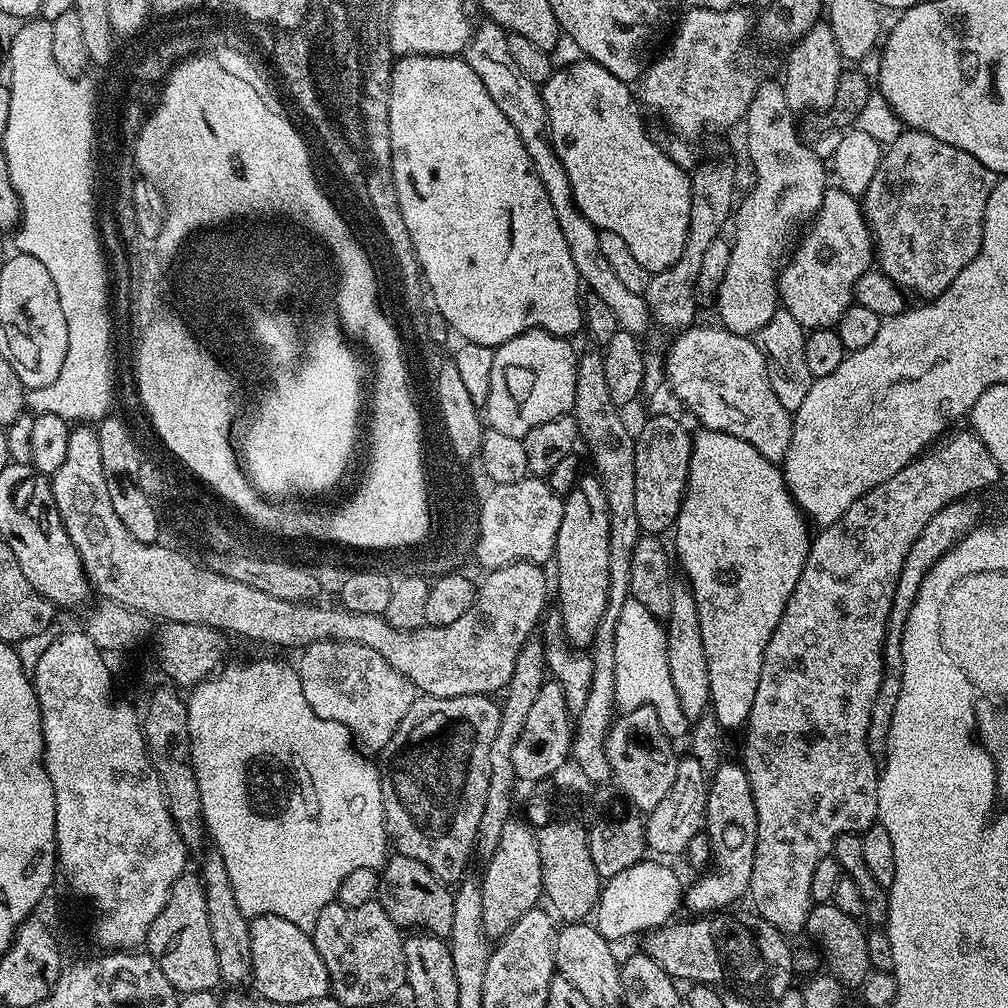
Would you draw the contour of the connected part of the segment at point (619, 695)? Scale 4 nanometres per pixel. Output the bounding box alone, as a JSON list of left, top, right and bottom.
[615,598,690,738]

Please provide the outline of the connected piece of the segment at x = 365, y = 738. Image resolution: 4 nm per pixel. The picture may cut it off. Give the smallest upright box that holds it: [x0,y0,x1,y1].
[299,640,418,753]

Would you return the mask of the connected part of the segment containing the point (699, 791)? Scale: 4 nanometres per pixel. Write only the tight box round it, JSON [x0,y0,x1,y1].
[644,754,708,857]

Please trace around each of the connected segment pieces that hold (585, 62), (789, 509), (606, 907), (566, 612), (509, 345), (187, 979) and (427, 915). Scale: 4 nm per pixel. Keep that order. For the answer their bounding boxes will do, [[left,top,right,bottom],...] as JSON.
[[542,58,692,272],[674,427,813,730],[594,858,684,942],[554,474,610,650],[486,328,578,438],[146,870,221,993],[378,854,454,938]]

